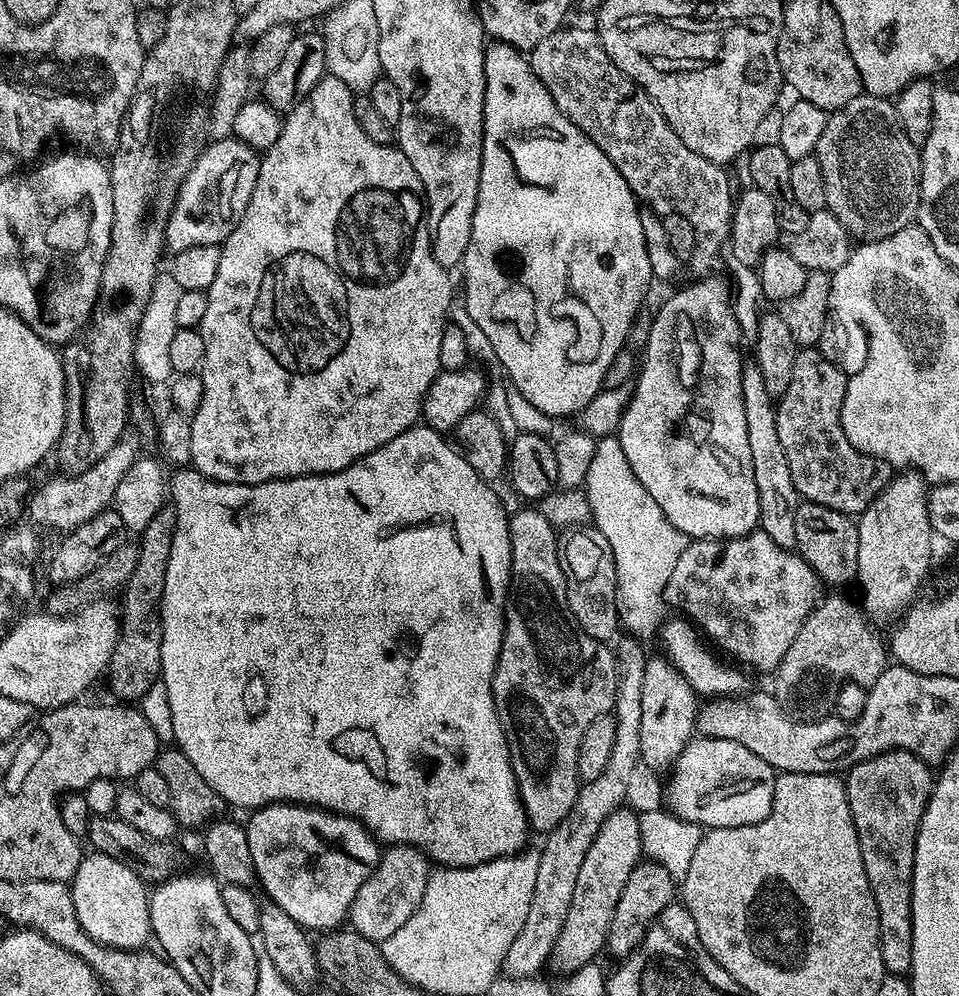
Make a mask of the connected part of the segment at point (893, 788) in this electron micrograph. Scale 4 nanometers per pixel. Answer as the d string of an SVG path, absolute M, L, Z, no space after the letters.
M883 752L866 762L856 764L848 769L846 773L846 787L848 789L848 801L850 802L850 814L854 818L854 830L858 834L858 846L862 850L862 866L866 866L866 878L870 882L870 890L874 894L874 902L878 906L878 942L882 950L882 962L885 973L907 977L912 971L914 962L914 922L912 921L912 875L914 874L914 850L916 849L916 839L920 833L920 820L924 816L924 811L928 805L928 800L932 796L932 786L934 783L934 772L929 765L909 752Z

